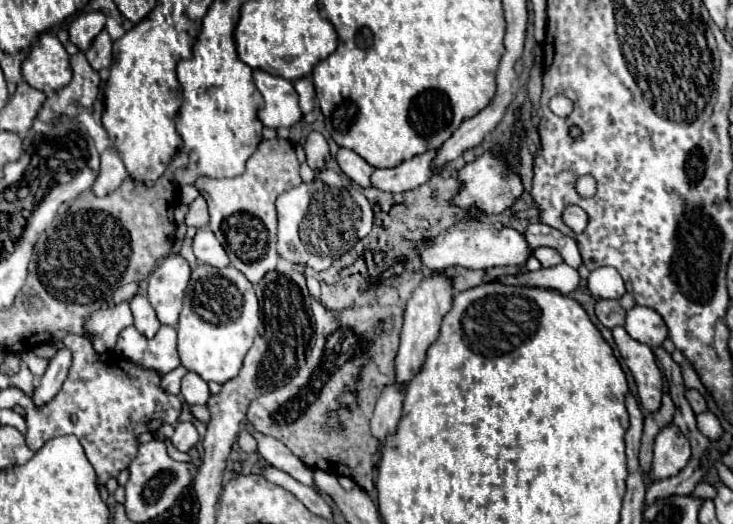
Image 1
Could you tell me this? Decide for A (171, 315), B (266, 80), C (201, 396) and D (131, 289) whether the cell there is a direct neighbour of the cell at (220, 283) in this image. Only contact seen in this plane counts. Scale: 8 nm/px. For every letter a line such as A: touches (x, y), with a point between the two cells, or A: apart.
A: touches (183, 299)
B: apart
C: touches (198, 375)
D: apart

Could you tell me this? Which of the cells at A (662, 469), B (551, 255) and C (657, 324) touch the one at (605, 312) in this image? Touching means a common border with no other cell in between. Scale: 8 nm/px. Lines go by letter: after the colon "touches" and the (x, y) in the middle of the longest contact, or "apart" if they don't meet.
A: apart
B: apart
C: touches (625, 317)

